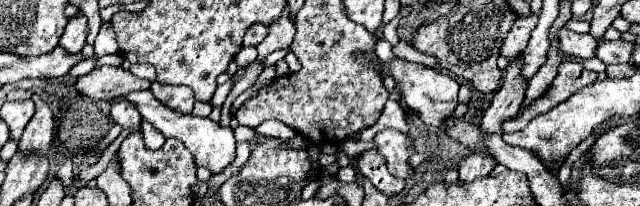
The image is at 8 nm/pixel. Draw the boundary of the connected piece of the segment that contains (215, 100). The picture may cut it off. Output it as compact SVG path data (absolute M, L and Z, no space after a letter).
M231 76L231 80L227 80L225 84L219 84L219 86L217 86L217 90L215 90L215 96L211 98L211 104L213 104L213 106L221 106L221 104L225 102L225 98L229 96L229 92L231 92L233 84L235 84L233 76Z

